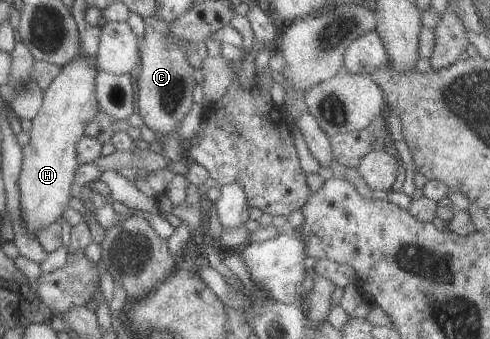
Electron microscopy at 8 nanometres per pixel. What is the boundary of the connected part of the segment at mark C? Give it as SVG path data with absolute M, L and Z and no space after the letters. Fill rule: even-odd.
M152 16L143 17L143 22L144 34L138 46L140 73L136 81L136 111L145 127L158 137L154 147L170 163L185 155L180 151L185 151L186 143L175 133L175 128L193 103L191 91L198 82L197 71L186 60L190 48L169 38L169 24Z

